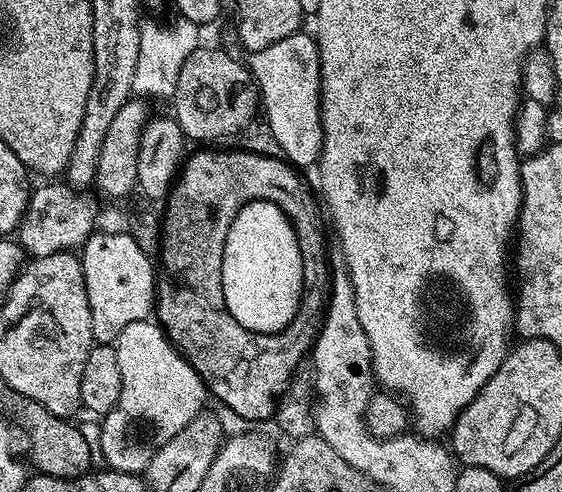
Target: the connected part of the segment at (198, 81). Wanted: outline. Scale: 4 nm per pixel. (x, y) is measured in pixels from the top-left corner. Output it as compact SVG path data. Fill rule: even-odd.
M201 44L182 66L174 103L174 117L185 139L200 142L196 144L216 144L219 138L228 138L251 124L261 105L260 88L241 59L239 62L224 50Z

